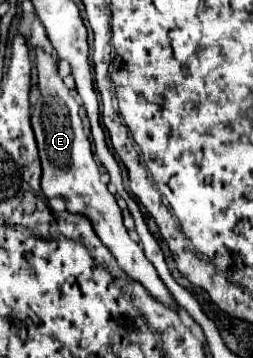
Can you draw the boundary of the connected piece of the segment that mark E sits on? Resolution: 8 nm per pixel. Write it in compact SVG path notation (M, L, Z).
M41 47L35 49L35 55L37 55L37 77L39 77L37 87L41 91L41 101L37 101L33 105L31 127L35 131L35 139L37 139L37 147L39 147L39 155L41 155L41 165L43 165L41 189L45 193L45 197L47 199L63 197L67 203L67 211L87 215L93 223L97 237L113 253L119 267L129 277L139 281L157 301L161 301L165 305L173 305L171 293L165 289L163 281L157 277L157 271L143 255L143 249L129 237L115 197L109 193L107 185L101 183L99 165L95 163L93 153L91 153L91 143L89 143L87 135L83 133L79 105L71 97L69 89L63 85L59 73L57 73L53 55L45 53Z

